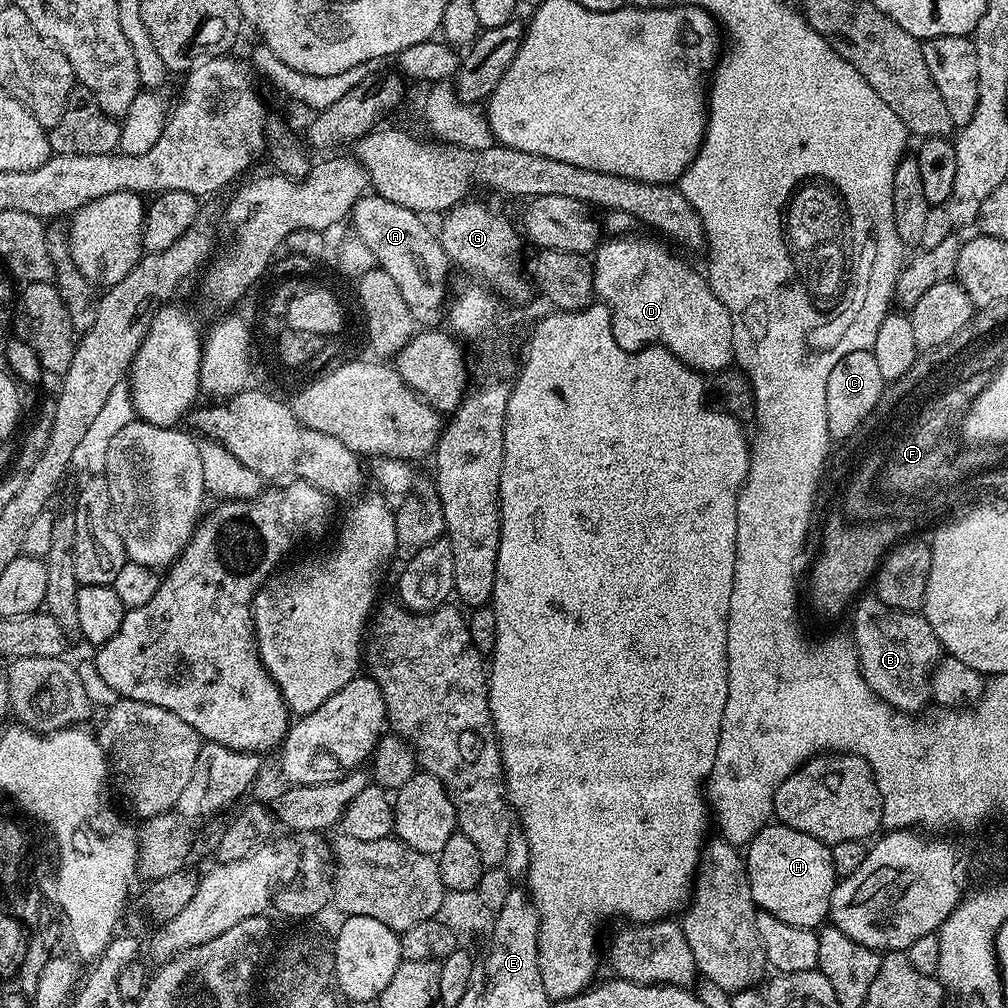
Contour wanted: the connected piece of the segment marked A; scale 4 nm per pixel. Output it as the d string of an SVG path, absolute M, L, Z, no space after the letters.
M365 194L352 207L350 225L355 239L367 246L373 261L394 278L410 314L420 326L436 326L441 323L446 312L448 292L448 268L450 261L440 245L440 237L428 229L428 224L421 213L406 210L398 202L390 202L375 194Z

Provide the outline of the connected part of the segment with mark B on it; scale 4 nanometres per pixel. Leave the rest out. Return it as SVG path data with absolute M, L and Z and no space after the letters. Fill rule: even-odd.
M875 594L861 595L855 601L851 616L850 635L856 645L856 652L860 655L860 669L870 690L874 690L879 700L885 700L897 712L916 714L924 710L924 707L930 704L932 670L942 658L942 649L934 630L930 630L930 622L926 622L926 618L920 612L903 612L886 606L886 602L879 600Z

